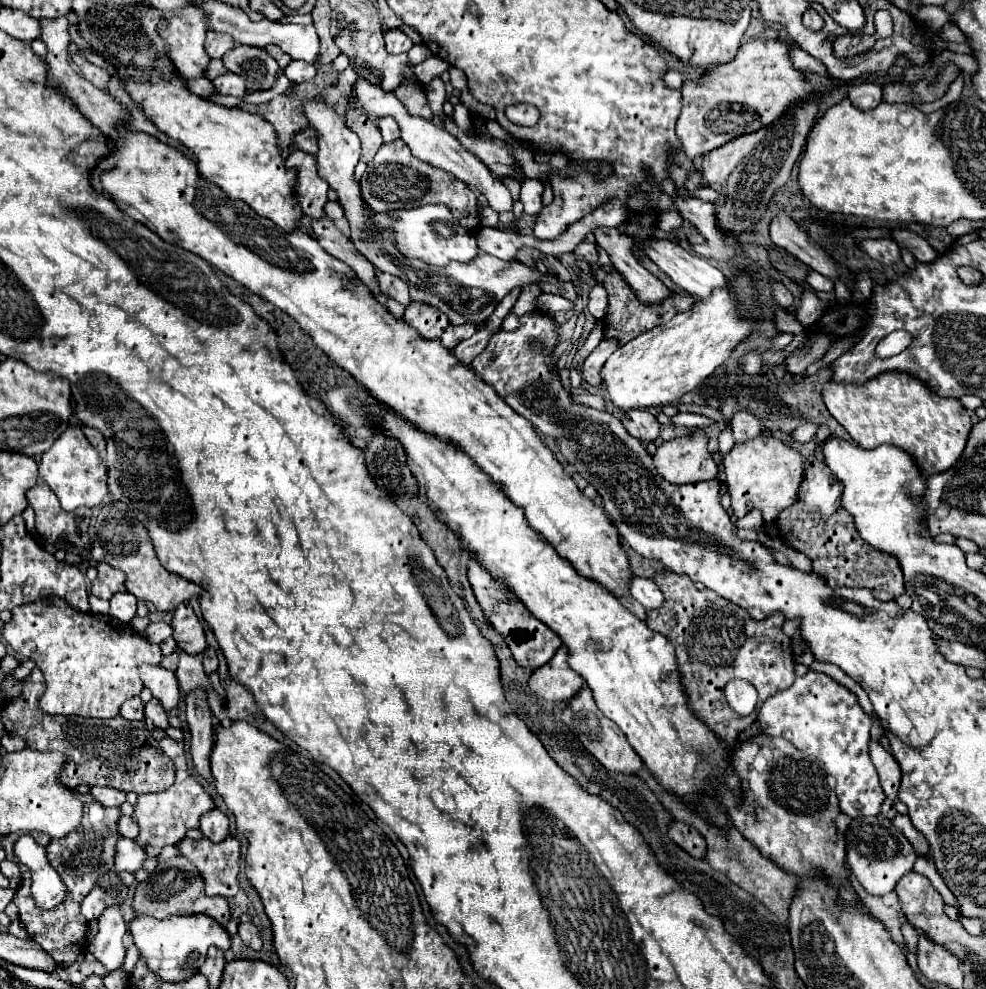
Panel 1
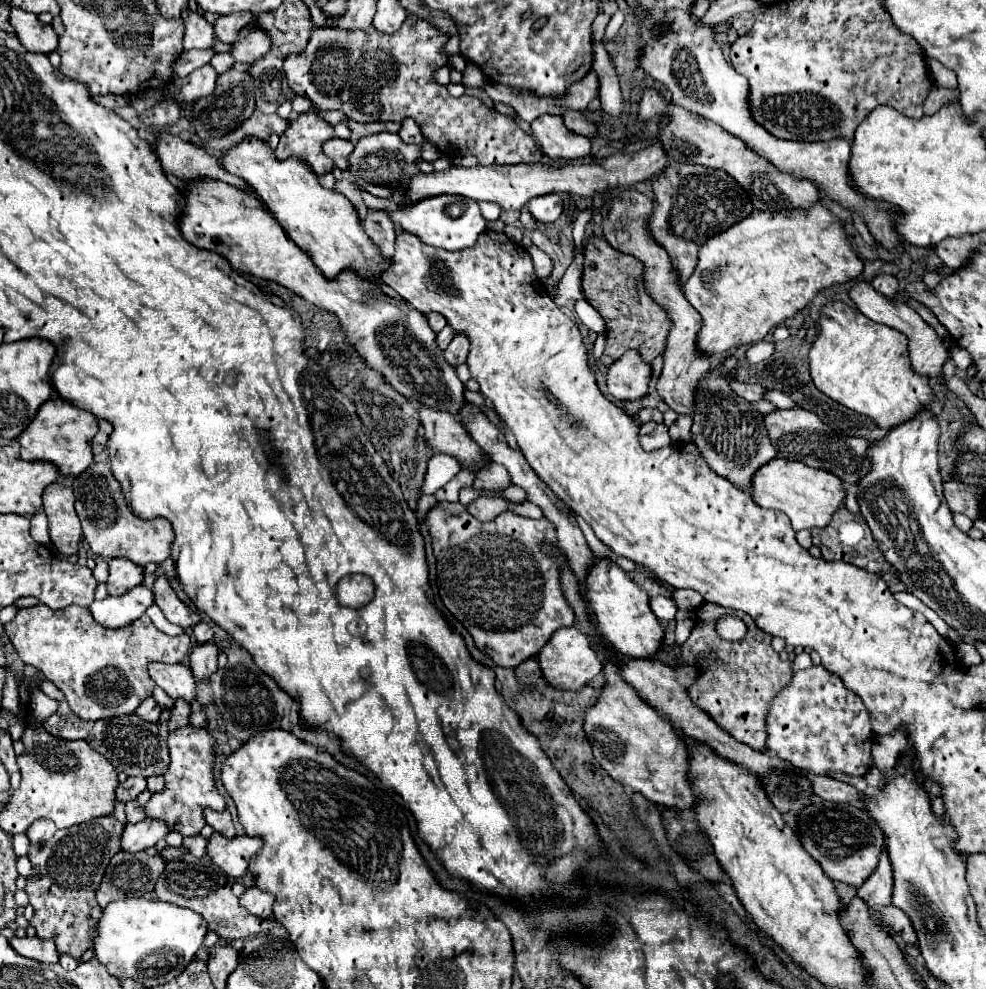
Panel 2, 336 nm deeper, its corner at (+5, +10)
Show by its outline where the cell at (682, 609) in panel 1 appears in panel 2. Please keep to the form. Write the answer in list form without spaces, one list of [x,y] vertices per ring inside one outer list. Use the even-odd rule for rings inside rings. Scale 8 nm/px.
[[[709,602],[697,608],[697,624],[687,642],[681,646],[681,660],[685,660],[687,664],[695,664],[701,672],[697,684],[693,684],[691,700],[697,706],[701,706],[735,740],[747,744],[757,752],[763,752],[767,748],[765,718],[771,700],[791,682],[793,668],[791,662],[783,662],[779,654],[773,650],[771,636],[761,632],[745,614],[739,614],[739,618],[747,624],[747,636],[743,640],[729,642],[719,638],[719,634],[715,632],[715,624],[721,614],[731,612],[725,612],[725,608],[719,608]],[[703,658],[709,658],[705,666]]]

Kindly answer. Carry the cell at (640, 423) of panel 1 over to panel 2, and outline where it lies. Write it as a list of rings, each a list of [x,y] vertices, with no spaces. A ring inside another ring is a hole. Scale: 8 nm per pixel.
[[[649,422],[643,424],[639,430],[639,442],[643,446],[645,452],[653,452],[659,450],[663,446],[671,444],[671,438],[667,434],[667,426],[665,424],[657,424],[657,422]]]

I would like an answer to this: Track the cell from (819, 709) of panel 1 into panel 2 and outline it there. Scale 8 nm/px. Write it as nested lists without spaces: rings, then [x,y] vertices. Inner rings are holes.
[[[821,666],[795,672],[789,688],[773,700],[773,708],[769,710],[767,748],[781,760],[813,774],[827,776],[829,772],[839,770],[853,776],[865,776],[873,764],[871,744],[873,730],[865,704],[841,684],[839,676],[833,676]]]

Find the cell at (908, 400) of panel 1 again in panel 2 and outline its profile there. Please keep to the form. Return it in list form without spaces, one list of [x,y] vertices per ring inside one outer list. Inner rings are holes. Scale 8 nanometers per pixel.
[[[827,302],[819,312],[819,334],[809,350],[811,378],[821,392],[847,408],[873,418],[883,428],[911,420],[931,402],[931,386],[911,368],[901,332],[877,324],[845,302]]]

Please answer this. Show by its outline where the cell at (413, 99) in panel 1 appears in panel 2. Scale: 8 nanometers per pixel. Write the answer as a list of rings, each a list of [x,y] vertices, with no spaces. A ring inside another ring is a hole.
[[[409,14],[403,22],[403,26],[395,32],[395,34],[383,34],[383,32],[377,32],[375,28],[371,28],[369,32],[363,32],[363,30],[341,30],[341,28],[319,28],[319,26],[313,26],[311,28],[311,36],[309,36],[309,42],[305,46],[305,50],[301,54],[289,54],[285,58],[285,76],[287,76],[287,82],[289,82],[289,88],[297,94],[297,96],[303,96],[307,100],[311,100],[315,106],[319,106],[321,110],[341,110],[345,112],[351,120],[355,122],[401,122],[405,118],[413,118],[417,120],[417,124],[421,124],[421,130],[425,132],[425,138],[429,142],[433,142],[441,154],[447,154],[447,156],[475,156],[479,160],[479,164],[531,164],[531,162],[539,162],[543,158],[543,152],[539,148],[539,144],[533,140],[531,134],[527,134],[525,130],[521,130],[521,126],[515,122],[513,116],[503,116],[491,108],[487,108],[479,98],[473,98],[473,96],[461,96],[461,98],[453,98],[449,92],[447,92],[447,86],[441,86],[435,82],[433,78],[433,72],[437,68],[441,68],[443,64],[447,64],[449,56],[443,54],[443,46],[447,44],[449,36],[445,32],[441,32],[439,28],[431,26],[427,20],[421,20],[419,16],[413,16]]]

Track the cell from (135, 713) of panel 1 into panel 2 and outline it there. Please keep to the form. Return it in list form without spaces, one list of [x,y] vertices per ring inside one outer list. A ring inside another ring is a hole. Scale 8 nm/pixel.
[[[149,698],[149,700],[141,702],[141,706],[137,708],[135,714],[137,714],[139,718],[143,718],[145,722],[157,724],[157,722],[159,722],[159,716],[161,716],[161,708],[159,708],[159,704],[157,704],[153,698]]]

